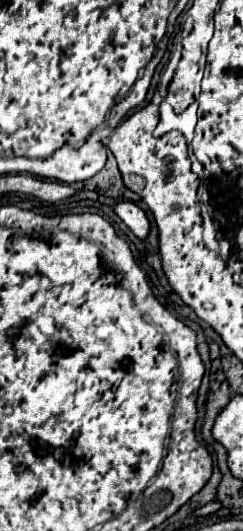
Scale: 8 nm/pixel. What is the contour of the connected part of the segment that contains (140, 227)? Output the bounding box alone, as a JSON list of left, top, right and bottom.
[114,201,150,239]

